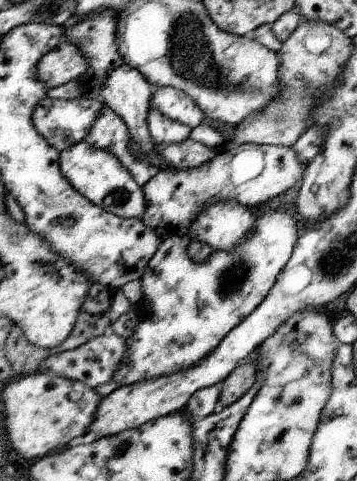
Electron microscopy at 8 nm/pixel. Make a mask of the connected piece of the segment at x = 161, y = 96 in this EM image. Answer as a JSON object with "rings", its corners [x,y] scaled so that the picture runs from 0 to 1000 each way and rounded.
{"rings":[[[487,181],[431,185],[420,227],[443,227],[465,243],[476,243],[499,256],[515,256],[538,268],[555,264],[571,247],[571,231],[549,218],[549,210],[527,193],[487,185]]]}

